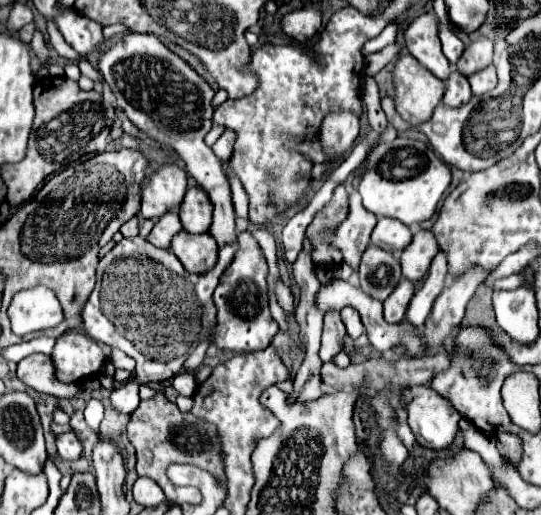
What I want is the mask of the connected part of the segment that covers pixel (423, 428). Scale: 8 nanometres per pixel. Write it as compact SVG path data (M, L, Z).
M424 385L404 389L402 393L406 393L408 425L416 441L432 451L450 449L460 421L460 413L450 405L450 401Z

